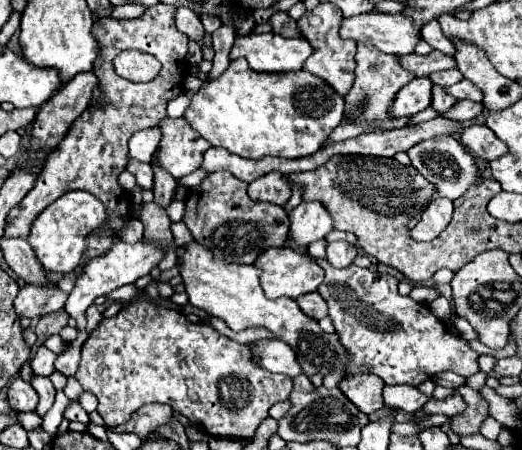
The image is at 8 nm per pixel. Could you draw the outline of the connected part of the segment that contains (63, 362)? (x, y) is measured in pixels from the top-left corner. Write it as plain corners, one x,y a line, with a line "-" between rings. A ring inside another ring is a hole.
79,330
77,339
73,343
67,345
65,353
61,353
55,361
55,369
59,373
63,373
65,377
71,377
75,371
77,371
77,365
79,365
79,359
81,359
81,349
88,338
86,330

